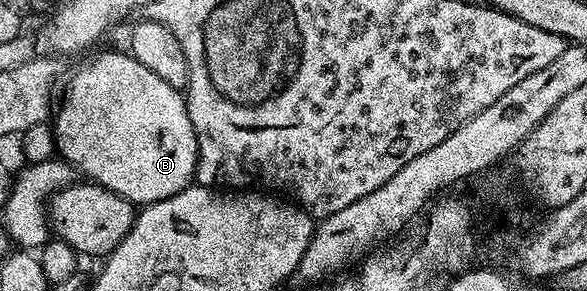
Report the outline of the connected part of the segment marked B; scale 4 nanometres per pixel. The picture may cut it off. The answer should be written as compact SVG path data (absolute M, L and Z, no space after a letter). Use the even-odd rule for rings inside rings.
M103 51L96 59L91 59L75 76L66 80L67 88L63 91L63 104L58 104L57 110L53 115L53 132L54 146L57 148L58 154L70 163L76 172L83 171L88 180L92 183L99 183L105 189L109 189L113 193L117 193L121 197L125 197L131 203L136 205L146 205L148 203L156 203L165 197L173 197L177 193L181 193L186 187L192 186L195 178L195 166L199 160L199 150L197 149L197 137L193 133L193 121L189 121L189 113L187 112L187 101L184 92L178 87L161 81L161 77L157 77L157 73L152 73L150 69L145 69L145 65L141 65L141 61L134 59L130 53L123 55L119 51Z

